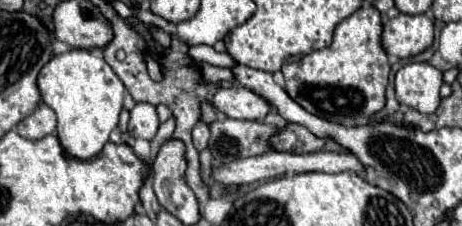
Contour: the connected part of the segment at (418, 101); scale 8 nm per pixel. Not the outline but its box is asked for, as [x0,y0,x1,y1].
[396,62,442,114]

